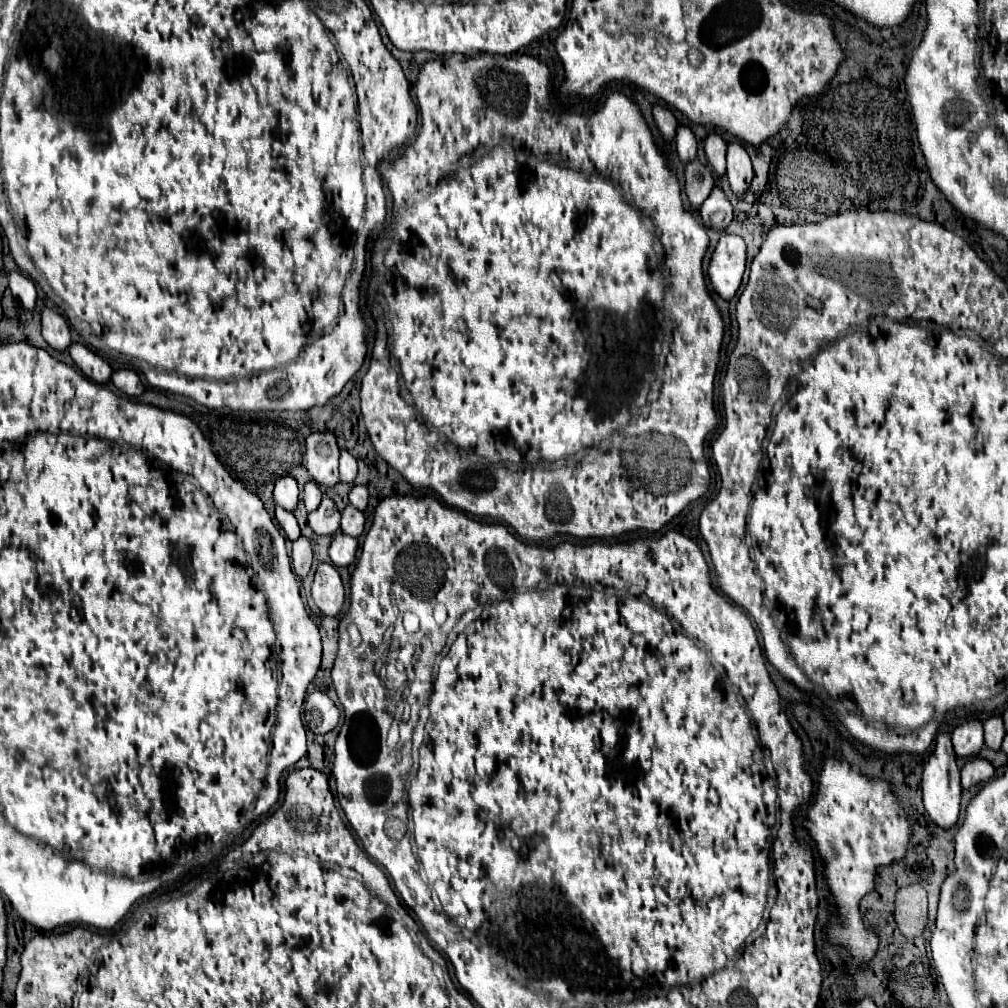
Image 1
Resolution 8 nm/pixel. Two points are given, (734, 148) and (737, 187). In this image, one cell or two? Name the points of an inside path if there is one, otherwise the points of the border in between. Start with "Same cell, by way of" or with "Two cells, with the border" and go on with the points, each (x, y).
Same cell, by way of (732, 168)

